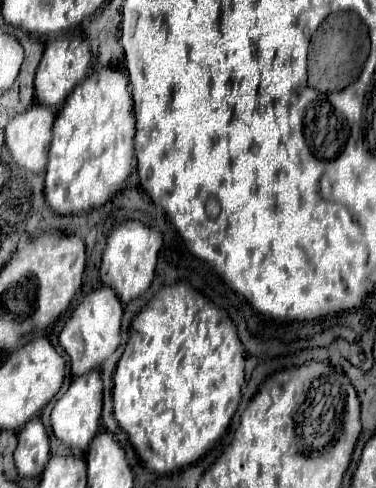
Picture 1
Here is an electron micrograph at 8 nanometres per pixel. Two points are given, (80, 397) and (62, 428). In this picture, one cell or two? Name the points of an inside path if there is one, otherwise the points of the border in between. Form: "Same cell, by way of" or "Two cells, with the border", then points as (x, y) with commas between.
Same cell, by way of (83, 403)

